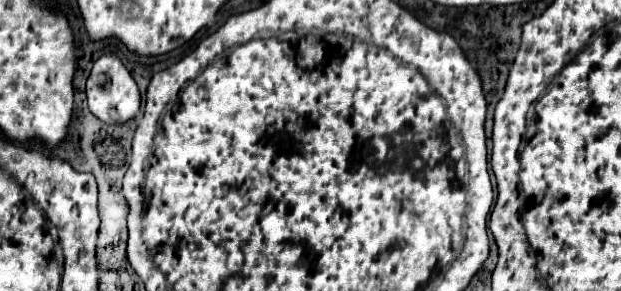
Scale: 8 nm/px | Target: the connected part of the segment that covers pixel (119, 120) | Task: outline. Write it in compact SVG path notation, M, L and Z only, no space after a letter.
M103 55L95 61L93 71L87 79L87 107L105 125L123 125L139 115L141 95L131 73L115 55Z

